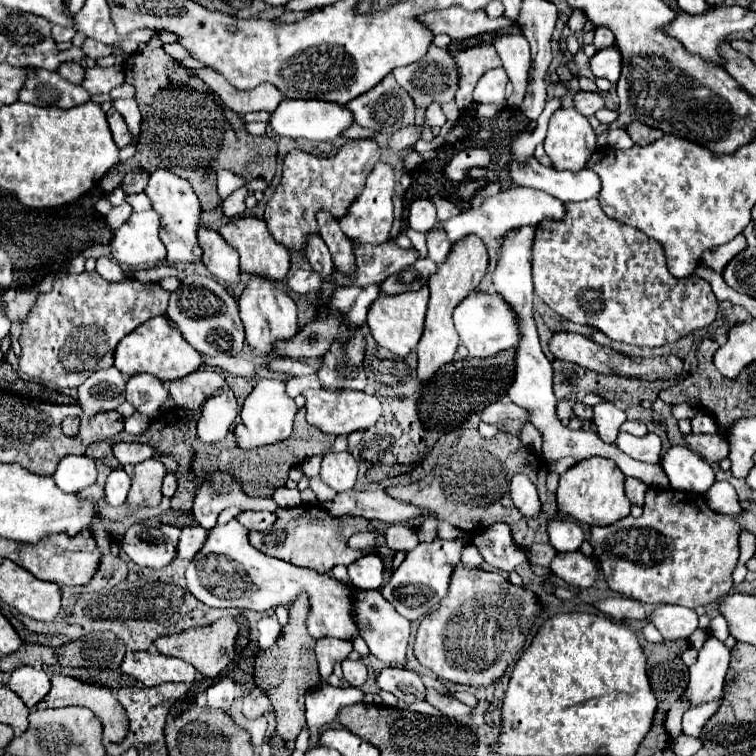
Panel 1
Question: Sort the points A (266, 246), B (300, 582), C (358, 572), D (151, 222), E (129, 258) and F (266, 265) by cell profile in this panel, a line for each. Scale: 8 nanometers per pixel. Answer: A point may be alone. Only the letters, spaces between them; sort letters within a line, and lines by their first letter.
A F
B
C
D E

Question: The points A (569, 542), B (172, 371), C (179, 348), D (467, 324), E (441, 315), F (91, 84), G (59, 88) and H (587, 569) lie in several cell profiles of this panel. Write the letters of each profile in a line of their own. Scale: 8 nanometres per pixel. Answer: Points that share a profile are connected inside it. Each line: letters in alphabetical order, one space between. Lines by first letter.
A
B C
D
E
F
G
H

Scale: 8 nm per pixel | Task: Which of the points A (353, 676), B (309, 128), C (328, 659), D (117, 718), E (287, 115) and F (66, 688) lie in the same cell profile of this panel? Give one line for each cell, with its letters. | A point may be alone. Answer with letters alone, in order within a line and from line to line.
A
B E
C
D F

